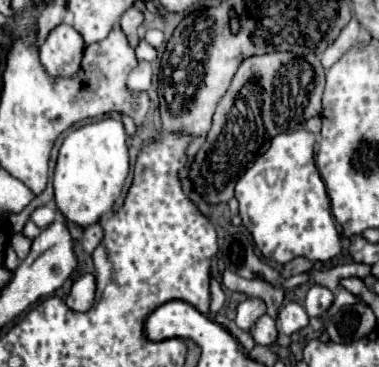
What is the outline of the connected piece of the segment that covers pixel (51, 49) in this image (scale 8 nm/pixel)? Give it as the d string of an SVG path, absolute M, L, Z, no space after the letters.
M68 24L54 28L40 48L40 62L52 78L74 76L80 68L80 60L82 36L78 36L78 32Z

